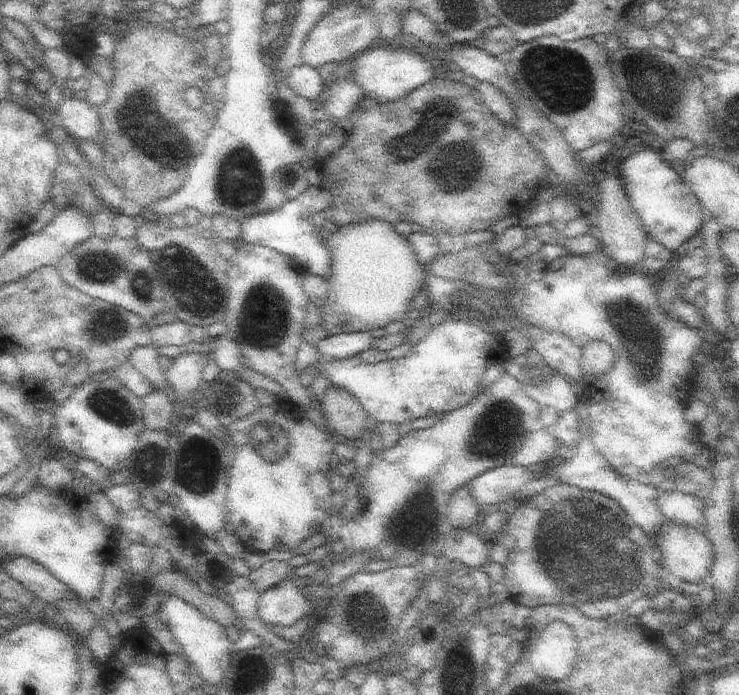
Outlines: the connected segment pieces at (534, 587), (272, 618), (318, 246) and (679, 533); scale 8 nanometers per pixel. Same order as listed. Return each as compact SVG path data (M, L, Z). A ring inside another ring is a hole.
M566 483L554 484L554 486L542 490L540 494L536 494L534 498L520 498L522 504L518 502L518 498L511 503L509 507L509 520L507 521L505 531L511 535L516 541L516 546L512 552L508 552L507 560L505 563L505 585L506 590L509 592L510 598L518 605L524 605L536 609L541 605L568 605L574 606L576 610L580 610L581 614L586 618L608 618L616 614L625 614L628 608L639 600L640 598L653 598L658 594L658 582L662 582L660 578L661 568L656 564L654 558L654 547L650 546L647 542L636 544L630 540L630 530L637 530L632 518L619 506L612 498L609 498L606 494L600 492L593 492L590 490L584 490L578 488L578 486L570 485Z
M293 577L259 594L258 615L268 625L292 627L311 613L311 609L312 604L308 604Z
M309 186L308 192L314 192L314 200L308 198L300 198L300 200L289 200L278 210L268 212L268 214L256 214L256 216L248 216L242 223L242 243L258 244L270 247L286 256L292 256L298 260L298 264L302 264L302 268L310 274L318 274L318 276L328 276L330 266L332 266L332 252L328 248L326 242L326 234L318 231L314 226L313 217L316 212L329 213L332 205L332 198L329 190L324 188L316 188ZM314 202L314 210L308 210L308 204Z
M665 523L658 538L660 542L656 542L660 546L660 554L662 554L662 566L671 575L682 582L701 584L711 575L715 564L716 552L714 552L714 544L710 542L707 536L688 524L682 523Z

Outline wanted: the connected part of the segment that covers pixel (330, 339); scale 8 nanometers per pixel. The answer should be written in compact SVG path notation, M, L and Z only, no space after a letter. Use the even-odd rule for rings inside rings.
M364 331L334 334L318 340L313 346L321 357L346 359L359 356L364 350L372 349L374 336Z

